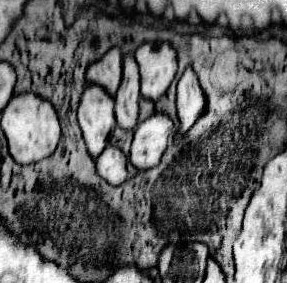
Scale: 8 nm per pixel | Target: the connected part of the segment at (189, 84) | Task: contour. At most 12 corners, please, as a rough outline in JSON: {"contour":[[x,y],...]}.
{"contour":[[189,64],[177,84],[179,132],[205,108],[197,74]]}

